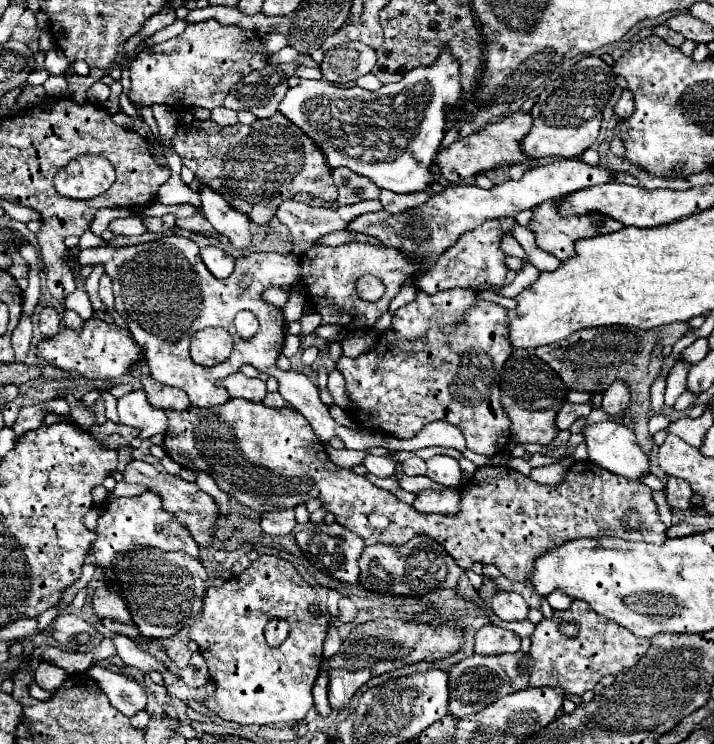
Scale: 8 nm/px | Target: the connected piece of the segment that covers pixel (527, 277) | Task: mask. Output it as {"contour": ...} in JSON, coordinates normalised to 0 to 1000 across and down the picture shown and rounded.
{"contour":[[[734,352],[731,363],[725,363],[725,368],[723,368],[723,374],[720,374],[720,379],[714,384],[706,384],[706,387],[678,387],[678,390],[686,390],[686,392],[700,395],[700,398],[720,401],[723,392],[731,392],[737,384],[742,384],[745,376],[754,374],[754,368],[756,368],[754,360],[748,360],[742,352]]]}

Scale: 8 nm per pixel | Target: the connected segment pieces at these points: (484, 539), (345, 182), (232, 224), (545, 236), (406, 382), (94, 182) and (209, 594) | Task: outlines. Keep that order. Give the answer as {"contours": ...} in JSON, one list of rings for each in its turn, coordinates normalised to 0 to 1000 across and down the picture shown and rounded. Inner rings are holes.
{"contours":[[[[331,535],[331,538],[319,538],[314,546],[305,546],[305,548],[272,548],[266,546],[263,551],[258,554],[246,554],[246,551],[235,551],[235,578],[232,578],[232,586],[230,586],[230,605],[232,610],[249,621],[255,629],[263,629],[263,632],[272,632],[272,634],[289,634],[294,637],[305,656],[322,667],[328,667],[331,675],[342,677],[345,683],[356,685],[356,688],[384,688],[384,685],[403,685],[403,683],[412,683],[417,677],[426,677],[431,675],[434,669],[451,669],[454,675],[454,683],[468,688],[471,691],[471,702],[482,704],[485,710],[490,710],[496,718],[507,720],[513,734],[518,731],[527,731],[527,728],[535,728],[535,731],[569,731],[580,718],[597,718],[597,720],[605,720],[608,726],[613,726],[616,731],[622,731],[622,737],[627,739],[627,745],[639,753],[639,758],[644,763],[658,763],[664,755],[675,755],[675,758],[695,758],[700,763],[700,769],[714,777],[714,780],[725,780],[725,782],[734,782],[739,769],[745,766],[748,761],[748,753],[751,747],[756,747],[762,739],[768,737],[776,737],[782,731],[790,731],[796,726],[804,726],[804,723],[843,723],[843,720],[866,720],[866,723],[874,723],[874,726],[888,726],[888,728],[913,728],[913,731],[927,731],[933,726],[933,707],[924,702],[924,694],[922,694],[922,680],[913,669],[913,659],[899,651],[899,648],[882,648],[882,645],[874,645],[871,640],[863,640],[835,624],[829,624],[826,618],[818,618],[818,621],[804,621],[796,632],[793,632],[793,640],[784,651],[779,653],[765,653],[765,651],[754,651],[748,645],[742,645],[739,640],[711,629],[711,626],[675,626],[667,632],[664,642],[658,648],[653,648],[647,656],[644,656],[644,669],[647,669],[647,677],[644,677],[644,691],[639,694],[616,694],[616,691],[588,691],[583,688],[577,680],[560,675],[549,661],[543,659],[535,659],[535,656],[527,656],[524,651],[518,651],[510,640],[501,640],[496,637],[493,632],[482,632],[471,624],[465,624],[457,613],[457,605],[454,605],[454,597],[440,586],[431,565],[409,551],[409,548],[373,548],[367,540],[353,540],[353,538],[342,538],[342,535]]],[[[468,226],[465,228],[468,247],[473,253],[473,266],[468,272],[457,272],[430,259],[417,259],[412,263],[415,272],[424,272],[434,277],[451,277],[451,280],[476,280],[485,274],[499,274],[504,269],[521,269],[529,266],[535,253],[527,253],[518,242],[510,237],[499,237],[490,226]]],[[[280,249],[280,269],[283,269],[283,285],[289,296],[300,304],[303,312],[322,320],[328,333],[347,333],[353,325],[350,317],[350,296],[339,285],[331,285],[314,263],[305,263],[305,258],[297,258],[287,249]]],[[[768,269],[768,272],[745,280],[745,296],[742,296],[739,306],[748,312],[748,320],[751,320],[751,328],[754,328],[756,336],[770,339],[779,347],[790,349],[790,347],[804,344],[804,325],[807,323],[863,312],[874,304],[866,296],[846,290],[843,285],[826,285],[826,288],[818,288],[818,290],[784,290],[784,285],[779,285],[779,269]]],[[[634,387],[608,397],[585,390],[580,406],[552,419],[549,446],[535,449],[521,473],[499,484],[476,481],[471,495],[485,508],[487,532],[501,548],[496,565],[507,575],[546,581],[555,589],[580,589],[597,570],[625,565],[650,583],[655,605],[695,613],[706,608],[714,591],[714,562],[700,540],[700,500],[714,473],[709,414],[669,403],[660,387]]],[[[118,207],[76,237],[76,253],[92,266],[132,266],[146,261],[160,242],[160,226],[148,212]]],[[[367,745],[350,758],[336,774],[325,774],[311,788],[294,788],[286,801],[283,825],[277,841],[266,844],[266,858],[277,863],[283,882],[289,884],[294,911],[303,919],[303,933],[289,938],[286,946],[294,957],[314,968],[333,973],[389,973],[389,970],[420,970],[437,952],[437,919],[451,895],[451,868],[462,847],[462,836],[454,825],[443,828],[434,817],[443,812],[443,790],[426,782],[417,766],[398,750]],[[378,831],[395,831],[406,839],[406,852],[392,868],[378,870],[370,860],[370,841]],[[331,960],[361,962],[361,965],[328,965]]]]}

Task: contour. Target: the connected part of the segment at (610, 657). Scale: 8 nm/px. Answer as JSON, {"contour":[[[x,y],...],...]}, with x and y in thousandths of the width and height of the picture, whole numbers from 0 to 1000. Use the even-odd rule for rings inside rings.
{"contour":[[[804,809],[796,820],[776,821],[773,831],[762,831],[749,841],[741,875],[748,887],[748,901],[742,909],[742,922],[779,922],[790,925],[793,933],[815,935],[821,927],[832,927],[832,922],[840,917],[840,911],[857,906],[863,909],[871,901],[885,898],[908,874],[910,860],[891,858],[885,849],[863,839],[860,833],[852,833],[818,809]],[[787,836],[801,836],[810,841],[810,852],[801,858],[790,858],[784,852]]]}

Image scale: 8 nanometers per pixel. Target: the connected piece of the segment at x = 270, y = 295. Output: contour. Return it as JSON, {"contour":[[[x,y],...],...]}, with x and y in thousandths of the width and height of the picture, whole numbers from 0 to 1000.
{"contour":[[[378,386],[368,392],[367,401],[373,406],[378,403],[378,409],[387,409],[389,414],[395,414],[403,403],[403,390],[395,386]]]}

